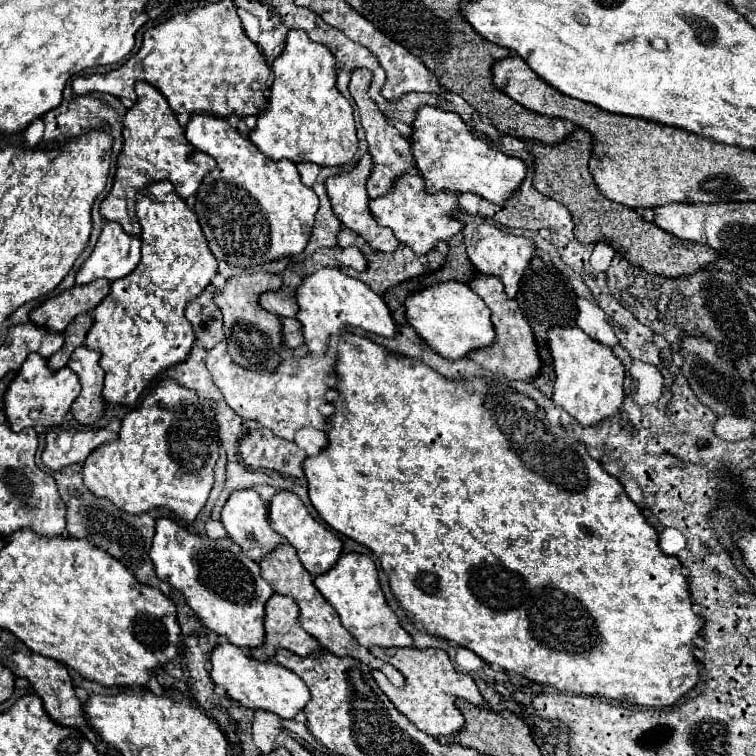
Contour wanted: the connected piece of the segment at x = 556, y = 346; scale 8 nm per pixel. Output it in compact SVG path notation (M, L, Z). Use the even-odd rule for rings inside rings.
M555 326L547 332L549 352L553 356L553 400L561 404L579 424L599 424L615 414L623 402L625 368L609 346L593 340L577 326Z

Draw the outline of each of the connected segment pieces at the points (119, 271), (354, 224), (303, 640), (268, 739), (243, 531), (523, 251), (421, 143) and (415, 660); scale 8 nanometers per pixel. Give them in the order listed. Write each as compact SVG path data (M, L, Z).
M107 222L91 256L77 272L77 284L89 284L97 278L113 282L133 272L139 260L141 260L139 236L127 234L117 222Z
M367 152L367 154L361 156L361 160L355 164L353 170L343 172L343 174L339 174L339 176L327 178L325 188L327 188L327 194L329 194L329 198L331 198L333 212L335 212L335 216L341 220L343 226L347 226L347 228L351 228L353 232L357 232L371 248L375 248L375 250L379 250L379 252L393 252L393 250L399 246L397 238L393 236L393 232L391 232L389 228L381 228L381 226L375 222L375 218L373 218L373 214L369 212L369 208L367 208L369 196L367 196L367 192L365 192L365 182L367 182L367 178L369 178L369 172L371 172L371 154Z
M273 594L265 604L265 642L259 648L251 650L251 656L257 660L273 658L279 648L287 648L299 656L319 648L319 642L307 634L299 622L299 610L293 598Z
M257 710L253 720L253 740L261 752L271 752L275 748L275 738L281 732L281 720L277 714L269 714L267 710Z
M249 488L233 492L221 510L221 522L223 522L223 528L227 530L229 538L233 542L237 542L241 546L243 554L255 562L259 562L263 556L267 556L275 546L285 544L285 540L277 532L271 530L267 514L269 512L267 512L267 504L263 502L263 498L255 490L249 490Z
M459 210L459 214L465 214L463 236L465 236L465 248L467 248L469 260L473 262L473 266L475 266L481 274L497 276L497 278L503 282L503 286L505 286L505 294L507 294L509 298L515 298L515 294L517 294L517 290L519 290L519 282L521 282L521 278L523 278L525 270L529 268L529 262L531 262L531 258L533 258L533 254L535 254L535 250L533 250L533 240L523 238L523 236L515 236L515 234L511 234L511 232L505 232L505 230L497 228L495 224L491 224L491 222L489 222L487 218L483 218L483 216L477 216L477 214L471 216L471 214L461 212L461 210Z
M421 106L415 112L411 134L411 152L415 166L425 180L425 192L473 192L489 202L503 204L525 178L525 164L519 158L505 156L489 140L475 136L455 112L433 106Z
M371 646L371 652L393 664L403 676L405 676L405 686L403 688L395 688L387 676L379 670L373 670L373 678L377 682L377 686L385 692L385 696L393 702L393 706L405 716L409 718L419 730L423 730L425 734L431 736L449 736L461 730L463 726L463 714L457 710L455 706L455 698L465 698L469 702L483 702L481 692L477 690L477 684L473 682L473 678L469 674L457 672L447 656L445 650L437 650L437 648L427 648L427 650L415 650L415 648L377 648Z

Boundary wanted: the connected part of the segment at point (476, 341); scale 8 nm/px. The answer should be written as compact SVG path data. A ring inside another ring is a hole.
M439 282L405 298L405 318L417 334L443 358L459 360L475 348L493 344L495 330L485 302L463 282Z

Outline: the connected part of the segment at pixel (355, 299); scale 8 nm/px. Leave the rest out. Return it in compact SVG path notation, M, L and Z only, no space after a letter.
M319 268L317 272L313 272L297 288L295 298L299 306L295 318L299 320L305 344L313 354L325 354L329 334L339 332L343 326L357 326L385 338L395 336L395 322L383 298L375 294L365 282L347 276L337 268Z

